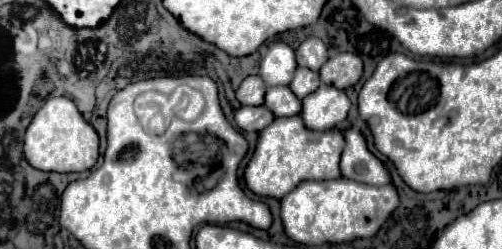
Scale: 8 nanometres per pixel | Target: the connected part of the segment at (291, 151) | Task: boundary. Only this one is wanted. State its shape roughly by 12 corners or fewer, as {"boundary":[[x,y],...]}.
{"boundary":[[275,118],[245,168],[247,188],[283,198],[335,180],[345,140]]}

